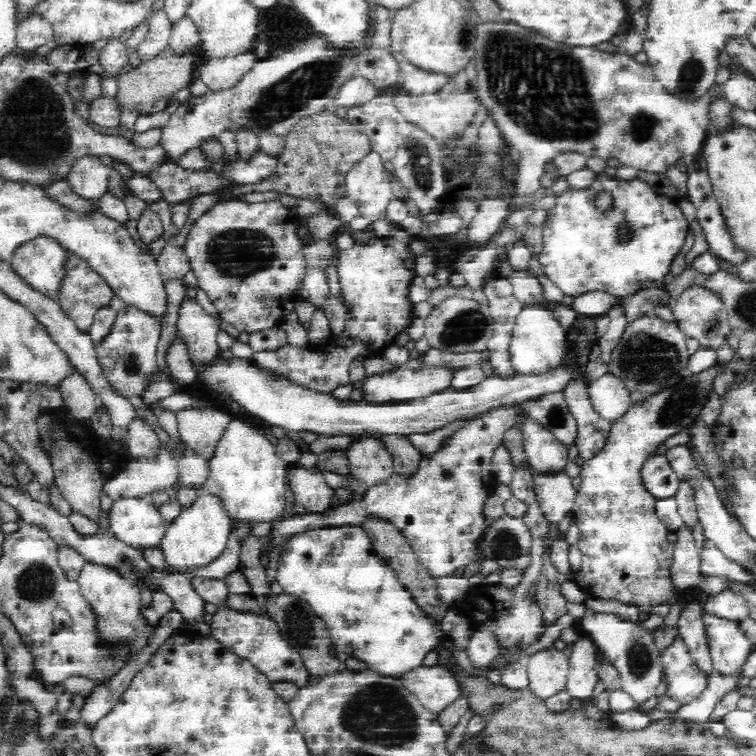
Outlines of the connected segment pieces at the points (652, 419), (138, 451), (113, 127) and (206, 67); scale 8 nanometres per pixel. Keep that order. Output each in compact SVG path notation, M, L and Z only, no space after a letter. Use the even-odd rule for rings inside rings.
M734 359L723 363L717 360L698 374L680 377L674 384L643 395L638 404L632 404L611 423L604 448L581 466L581 484L570 513L579 530L577 546L582 562L572 575L588 597L619 600L622 604L637 607L669 602L671 578L668 567L674 546L666 539L669 530L657 517L657 500L644 490L639 470L662 442L701 420L704 406L715 391L714 384L719 377L742 368L742 362Z
M135 417L130 424L129 438L126 442L126 452L129 458L140 455L153 455L161 445L156 426Z
M103 96L96 98L92 102L92 108L85 115L94 123L107 128L108 132L116 134L117 137L130 140L136 134L134 129L120 127L121 111L118 102L114 100L108 100Z
M251 49L239 52L234 56L206 59L201 64L197 76L208 84L210 90L223 89L234 85L254 66L256 61L257 58Z

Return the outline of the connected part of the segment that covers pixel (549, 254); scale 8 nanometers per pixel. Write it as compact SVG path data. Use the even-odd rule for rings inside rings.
M598 174L594 182L582 190L568 189L557 195L556 204L548 211L543 227L543 250L538 258L546 277L561 288L564 295L580 296L592 290L604 290L619 300L650 287L663 287L662 280L671 273L671 264L688 238L689 222L678 207L678 200L658 194L642 180L612 180L606 174ZM608 189L614 195L614 210L600 214L588 209L588 203L600 190ZM628 222L632 227L630 241L618 243L616 228Z

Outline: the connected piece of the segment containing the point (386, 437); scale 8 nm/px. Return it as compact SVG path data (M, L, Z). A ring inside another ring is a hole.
M396 433L381 434L379 439L391 454L394 471L409 473L417 467L419 450L406 435Z

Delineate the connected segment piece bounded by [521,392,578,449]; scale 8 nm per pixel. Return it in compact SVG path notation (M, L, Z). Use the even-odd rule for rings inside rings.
M563 392L543 396L539 401L522 405L521 409L554 435L564 448L572 448L578 436L578 422L566 403Z

